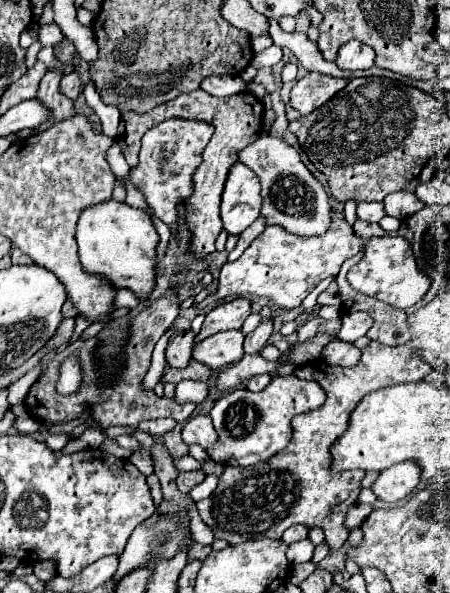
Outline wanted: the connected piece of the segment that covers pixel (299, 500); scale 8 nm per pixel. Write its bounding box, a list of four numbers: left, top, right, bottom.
[198,340,432,548]

